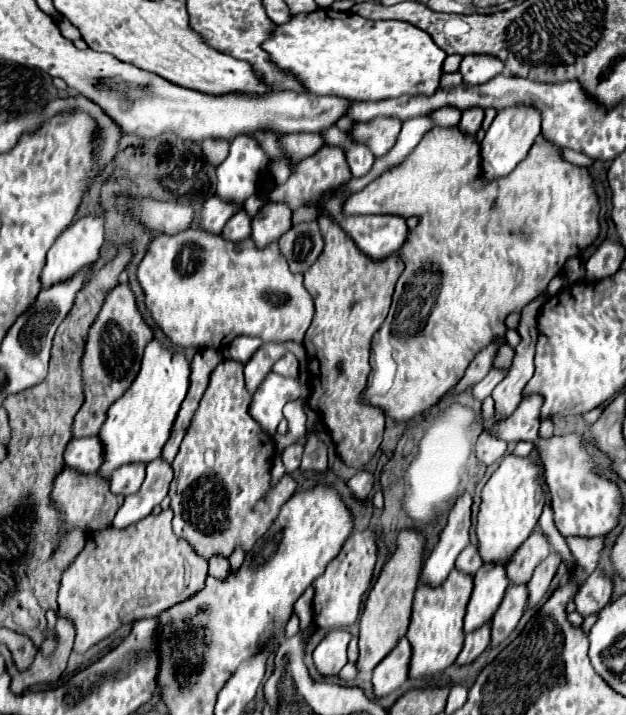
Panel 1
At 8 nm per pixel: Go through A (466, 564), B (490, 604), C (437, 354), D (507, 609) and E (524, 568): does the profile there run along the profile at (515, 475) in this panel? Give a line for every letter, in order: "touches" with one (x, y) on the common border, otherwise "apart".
A: touches (479, 552)
B: touches (495, 560)
C: apart
D: apart
E: touches (518, 547)

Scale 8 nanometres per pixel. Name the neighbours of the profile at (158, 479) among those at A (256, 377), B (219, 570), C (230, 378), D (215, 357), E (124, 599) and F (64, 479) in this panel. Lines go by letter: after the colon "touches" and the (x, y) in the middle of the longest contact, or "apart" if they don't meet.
A: apart
B: apart
C: touches (172, 478)
D: touches (165, 459)
E: touches (131, 524)
F: touches (117, 511)

